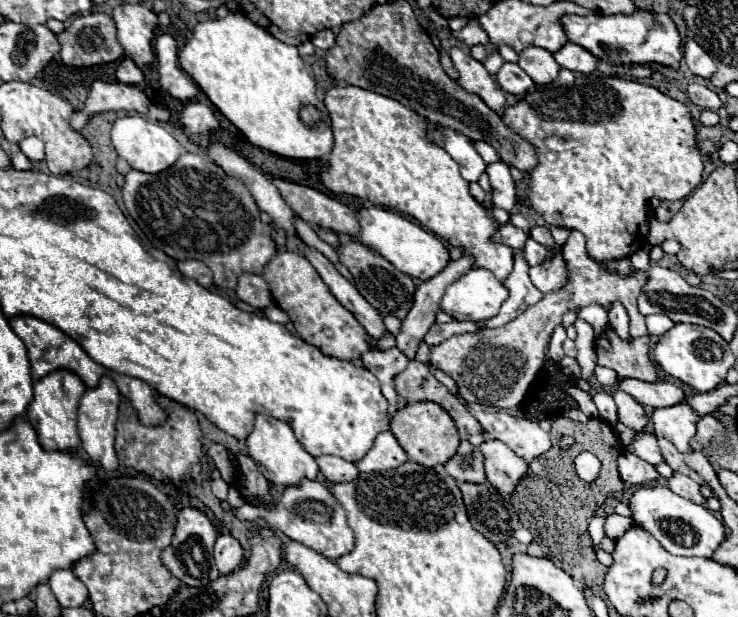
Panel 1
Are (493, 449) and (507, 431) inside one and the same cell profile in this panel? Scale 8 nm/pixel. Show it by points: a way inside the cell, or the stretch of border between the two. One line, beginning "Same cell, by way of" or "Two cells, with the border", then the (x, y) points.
Two cells, with the border (490, 439), (504, 442), (517, 456), (521, 456), (528, 463)

